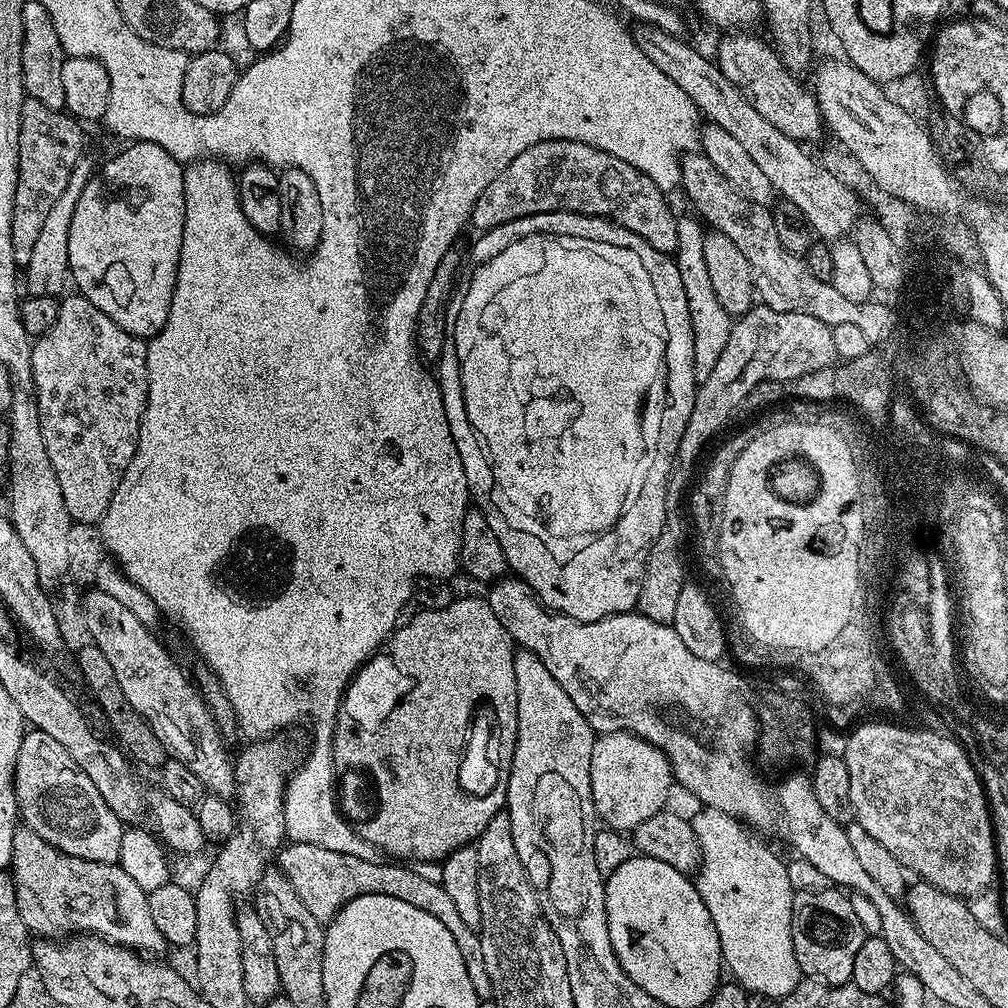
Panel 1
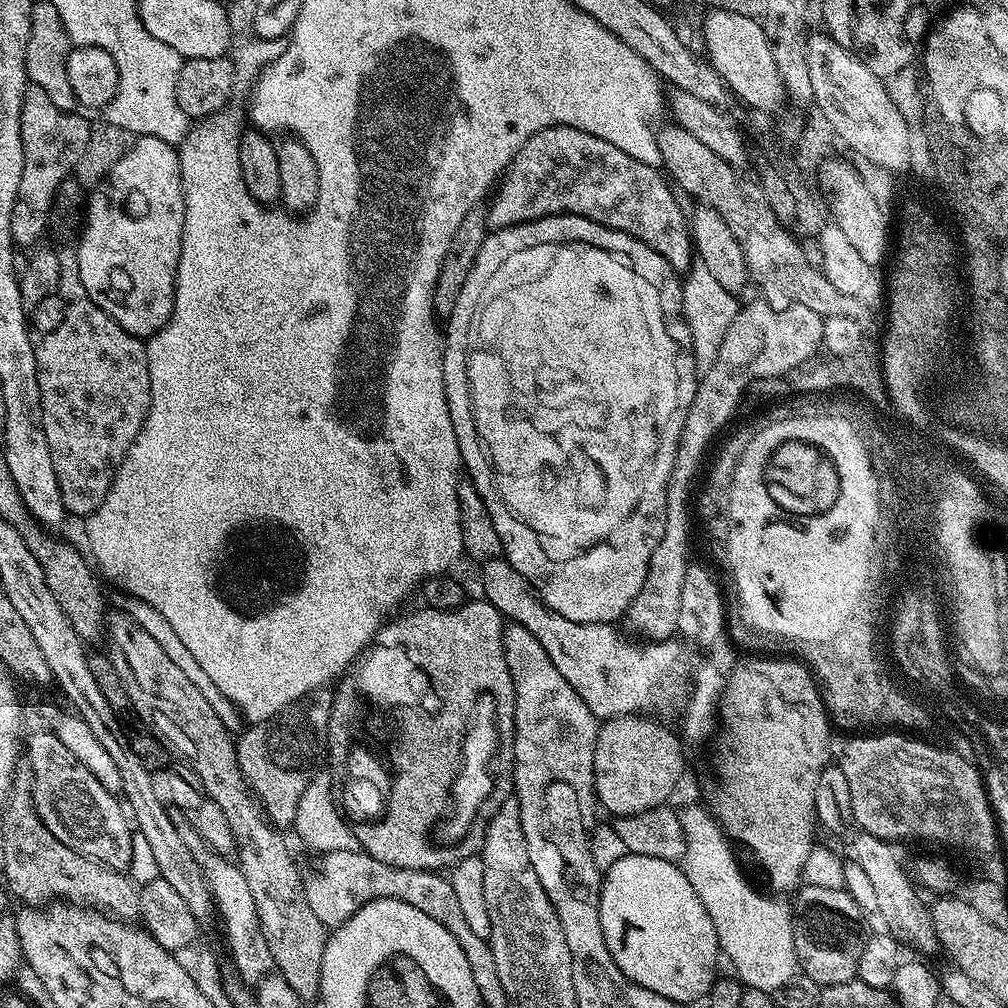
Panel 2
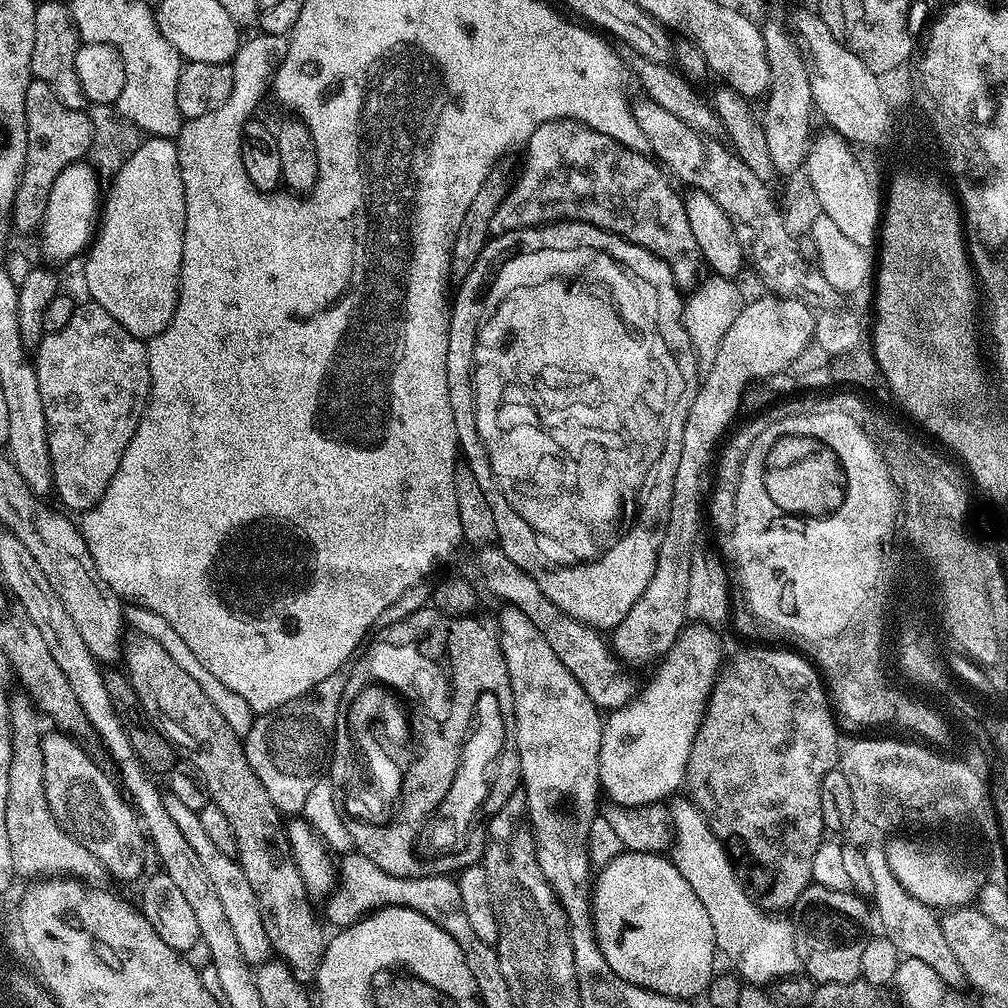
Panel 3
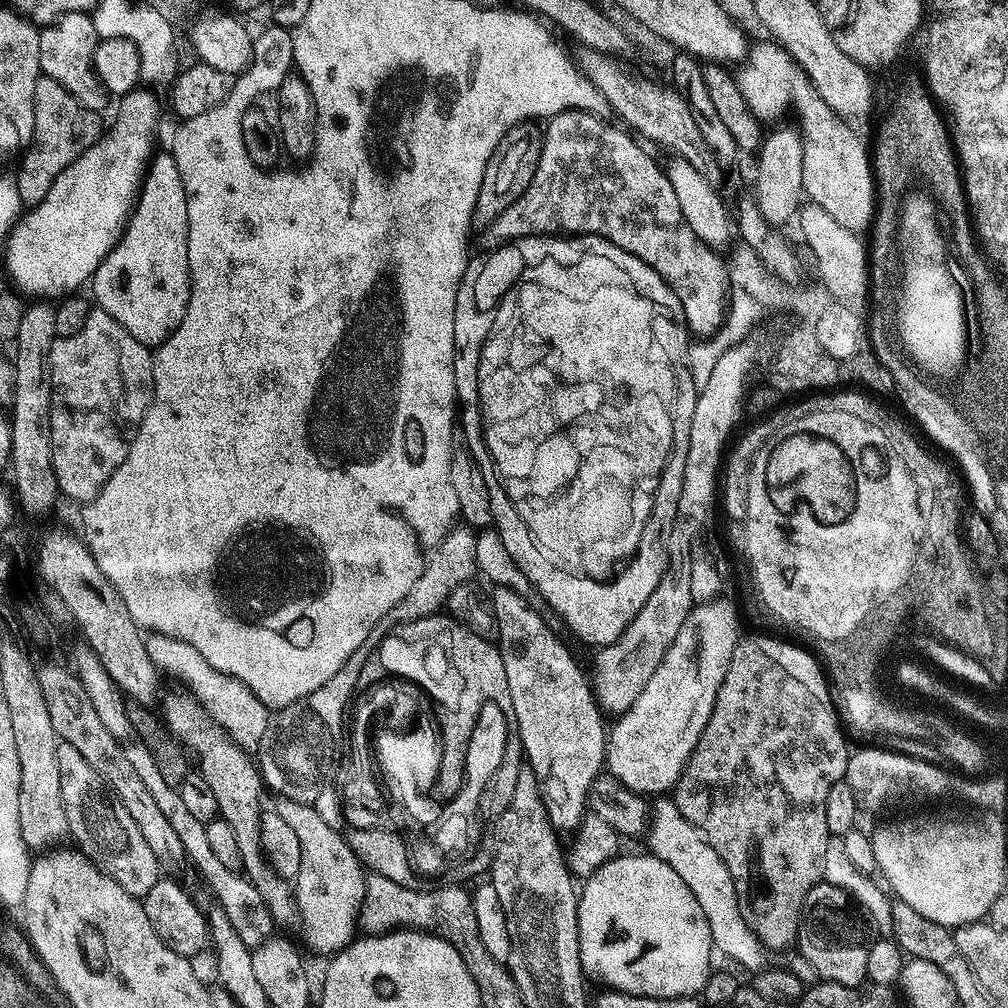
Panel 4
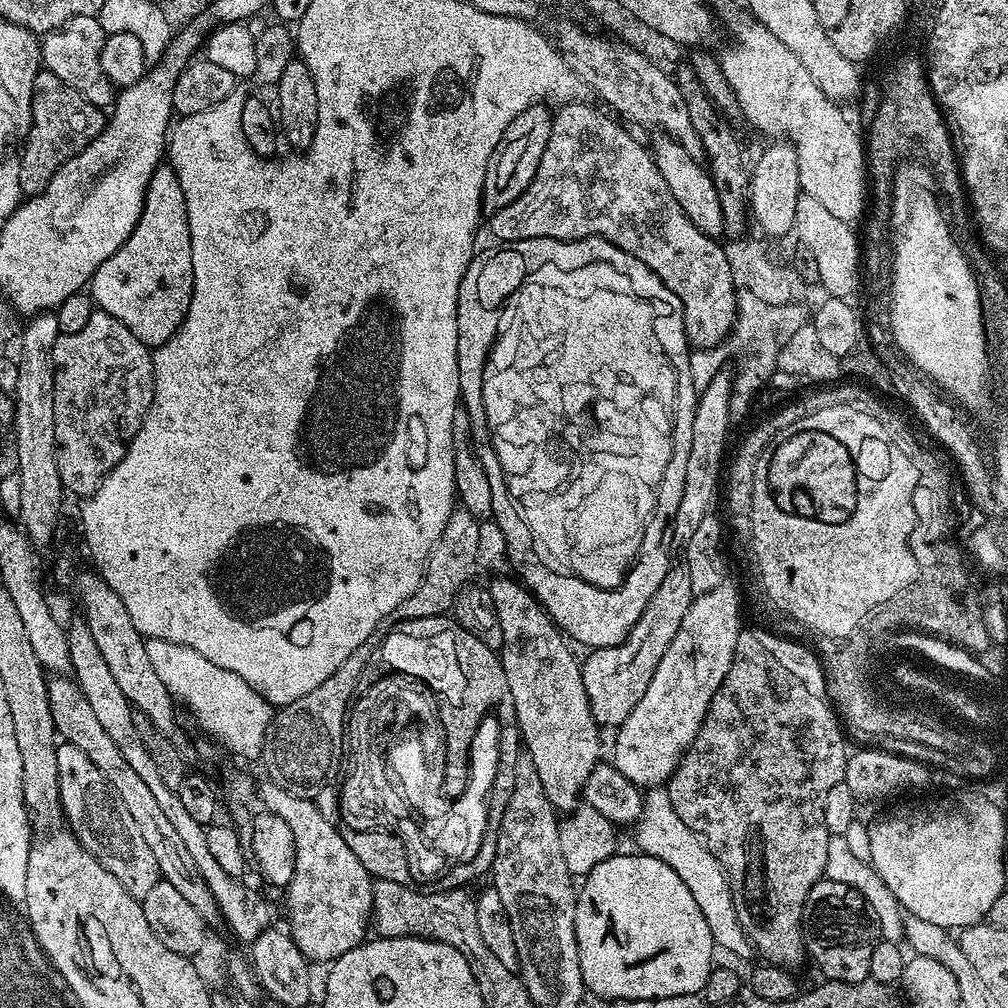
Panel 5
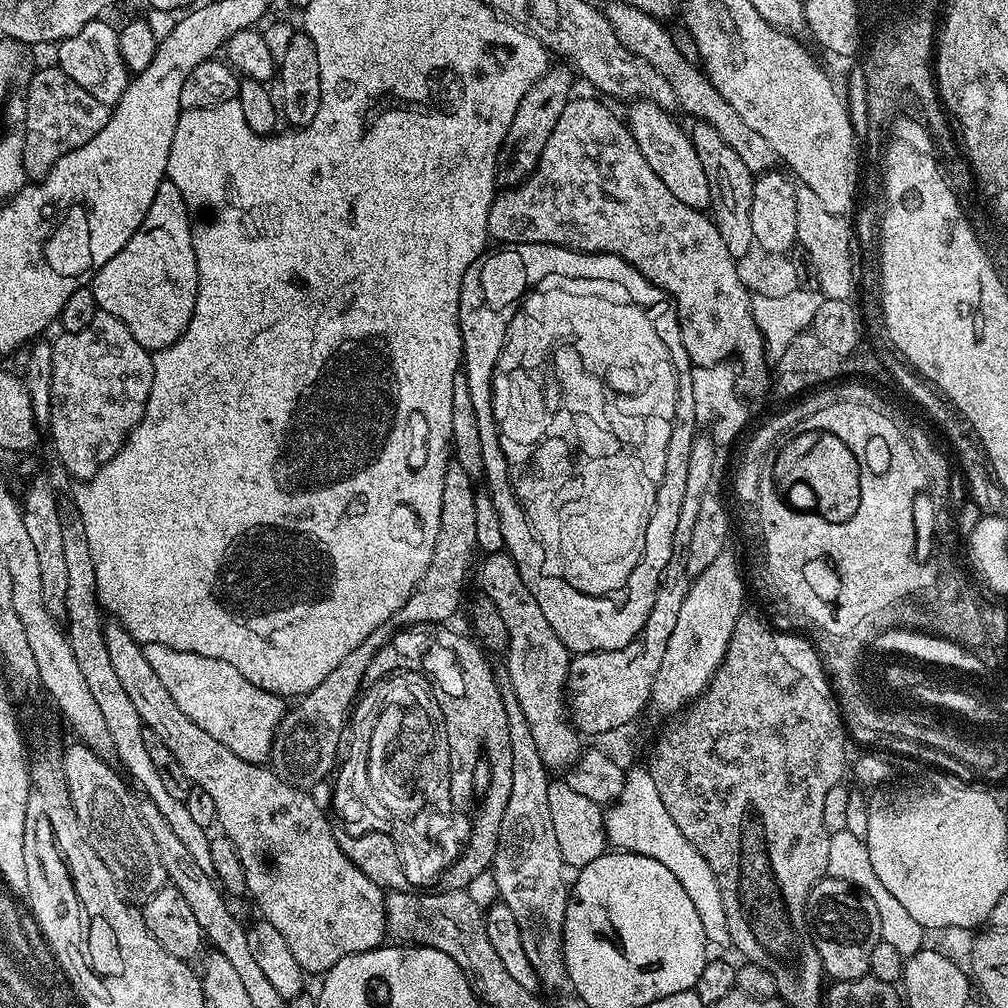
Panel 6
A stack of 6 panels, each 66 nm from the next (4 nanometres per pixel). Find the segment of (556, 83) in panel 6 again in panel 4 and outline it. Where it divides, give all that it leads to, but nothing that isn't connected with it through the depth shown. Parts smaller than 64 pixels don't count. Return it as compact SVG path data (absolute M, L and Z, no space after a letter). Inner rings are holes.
M532 122L514 126L498 142L490 162L486 162L486 174L482 174L482 186L478 186L478 199L474 201L472 215L473 229L491 229L494 218L506 210L506 206L514 206L518 198L530 186L530 178L534 178L534 170L538 170L538 158L544 145L541 129Z

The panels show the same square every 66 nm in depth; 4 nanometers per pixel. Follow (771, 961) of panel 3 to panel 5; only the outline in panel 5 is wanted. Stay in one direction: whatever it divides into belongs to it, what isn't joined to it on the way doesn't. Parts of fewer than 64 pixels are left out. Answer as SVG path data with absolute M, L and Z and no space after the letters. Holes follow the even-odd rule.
M663 787L650 788L643 793L644 815L636 821L634 831L636 831L636 844L641 853L646 856L653 856L678 874L686 886L694 894L702 914L706 918L706 926L710 926L712 943L717 949L725 948L728 952L733 952L736 956L752 956L754 949L752 943L746 938L742 926L738 922L738 914L734 914L734 898L728 885L728 880L724 876L724 871L719 862L710 854L710 850L705 846L700 835L678 814L674 814L674 806L670 806L670 798Z

